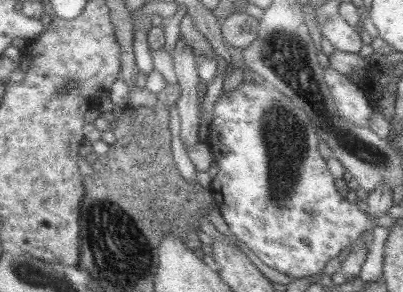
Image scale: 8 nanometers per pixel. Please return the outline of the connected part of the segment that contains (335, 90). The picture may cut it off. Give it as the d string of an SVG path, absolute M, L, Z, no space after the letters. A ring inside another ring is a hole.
M332 66L324 69L323 80L329 87L339 115L357 127L369 127L374 102L365 96L361 84L352 83L347 77Z

